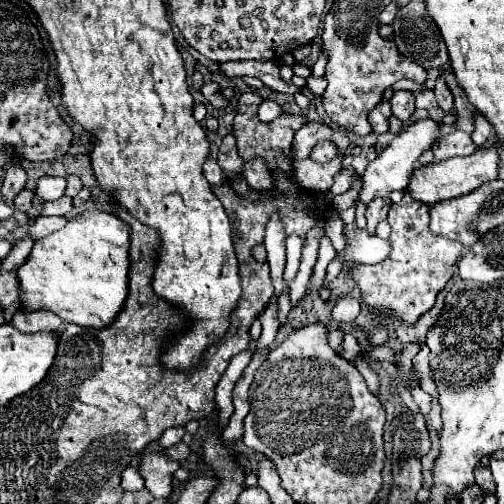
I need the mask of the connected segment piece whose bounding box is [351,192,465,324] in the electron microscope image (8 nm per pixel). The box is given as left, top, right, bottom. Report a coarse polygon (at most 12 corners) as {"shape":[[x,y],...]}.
{"shape":[[391,204],[393,252],[351,278],[369,306],[413,324],[451,280],[459,242],[429,206]]}

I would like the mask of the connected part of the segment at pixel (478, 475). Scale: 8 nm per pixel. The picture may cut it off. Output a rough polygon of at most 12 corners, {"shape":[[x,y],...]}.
{"shape":[[487,466],[475,468],[475,480],[483,492],[493,492],[491,470]]}

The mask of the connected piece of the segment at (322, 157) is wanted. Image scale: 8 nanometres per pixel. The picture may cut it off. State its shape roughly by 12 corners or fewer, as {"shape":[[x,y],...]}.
{"shape":[[329,140],[315,144],[309,158],[329,162],[337,154]]}

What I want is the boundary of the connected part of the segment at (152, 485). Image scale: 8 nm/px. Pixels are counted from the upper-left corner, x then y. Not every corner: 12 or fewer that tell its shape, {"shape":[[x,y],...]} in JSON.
{"shape":[[153,442],[138,466],[145,488],[159,500],[172,492],[179,462]]}

